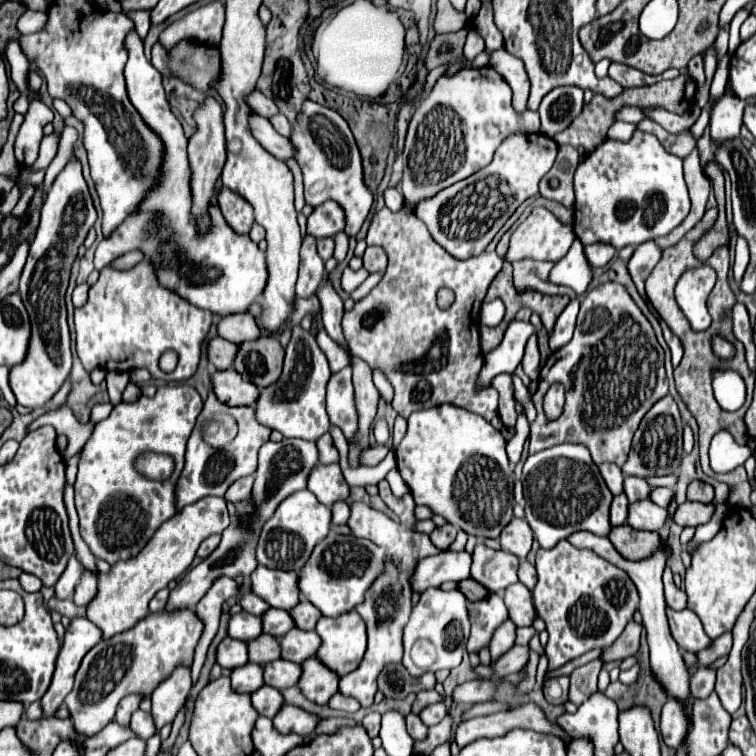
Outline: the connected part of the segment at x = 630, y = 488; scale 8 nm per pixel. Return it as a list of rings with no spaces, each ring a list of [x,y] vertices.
[[[625,477],[623,493],[627,495],[629,503],[631,503],[631,501],[647,499],[647,497],[649,497],[649,491],[651,491],[651,487],[647,485],[645,479],[641,479],[641,477]]]

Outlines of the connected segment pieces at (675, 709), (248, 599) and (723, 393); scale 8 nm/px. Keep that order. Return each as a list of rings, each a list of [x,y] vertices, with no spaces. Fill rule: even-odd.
[[[669,699],[661,709],[661,723],[659,723],[663,743],[671,749],[677,749],[685,739],[687,729],[689,729],[689,721],[681,703]]]
[[[245,593],[245,595],[241,595],[241,599],[239,599],[239,605],[241,605],[241,609],[243,611],[247,611],[247,613],[251,613],[251,615],[263,615],[267,609],[269,609],[269,605],[265,603],[265,601],[261,601],[257,595],[253,595],[253,593]]]
[[[713,367],[711,377],[713,377],[713,393],[715,393],[715,399],[721,405],[721,409],[738,410],[746,398],[746,386],[739,373],[731,369]]]

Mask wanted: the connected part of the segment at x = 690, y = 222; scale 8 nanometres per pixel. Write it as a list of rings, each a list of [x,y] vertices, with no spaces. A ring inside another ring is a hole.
[[[697,149],[689,157],[683,159],[683,165],[685,165],[685,181],[687,181],[687,189],[689,189],[689,197],[691,197],[691,211],[685,217],[685,221],[679,227],[675,227],[669,235],[655,239],[655,243],[661,245],[661,249],[675,245],[689,229],[695,227],[695,223],[705,213],[705,203],[707,203],[707,197],[709,197],[709,191],[711,191],[711,183],[709,183],[707,175],[703,173]]]

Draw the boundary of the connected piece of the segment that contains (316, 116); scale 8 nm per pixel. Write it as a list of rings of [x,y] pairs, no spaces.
[[[307,99],[301,111],[297,113],[289,141],[295,149],[293,159],[299,163],[303,171],[305,203],[317,207],[325,201],[335,201],[345,213],[345,233],[349,237],[355,237],[365,217],[369,215],[369,209],[373,205],[373,195],[363,183],[361,155],[347,121],[337,111],[321,107],[319,103]]]

